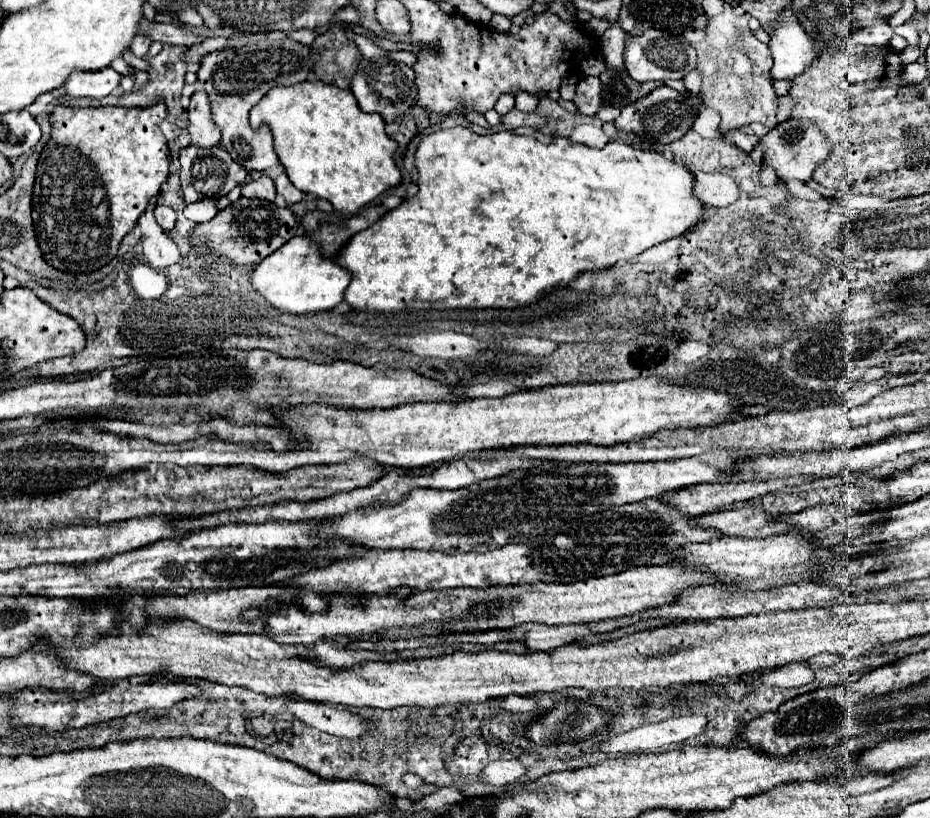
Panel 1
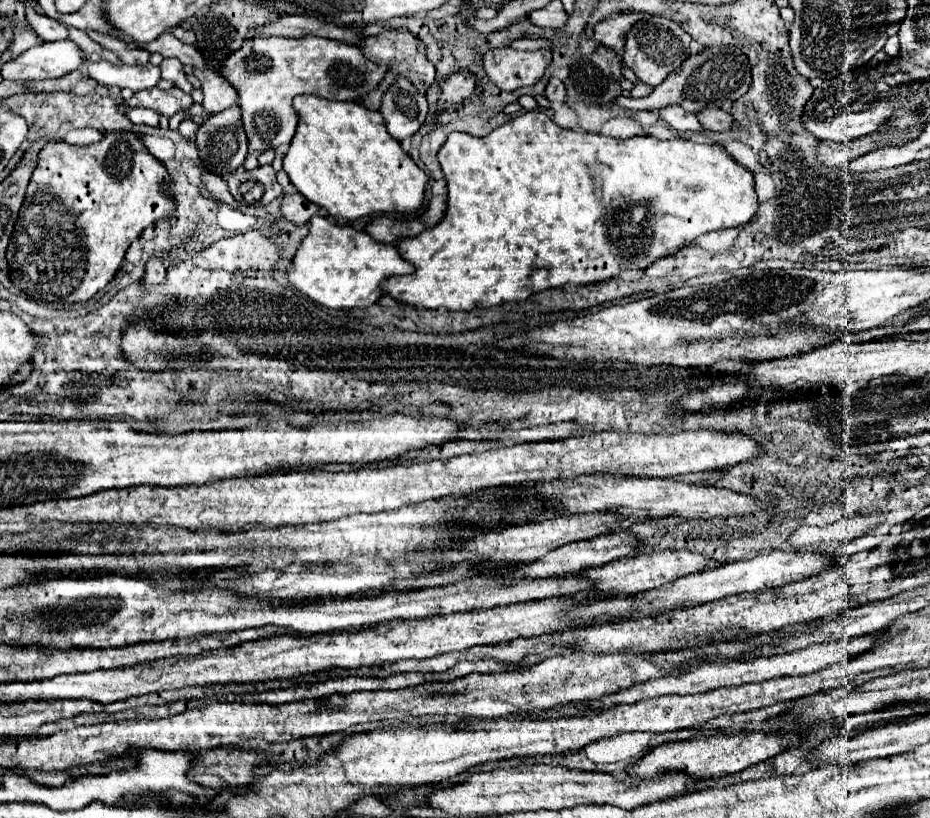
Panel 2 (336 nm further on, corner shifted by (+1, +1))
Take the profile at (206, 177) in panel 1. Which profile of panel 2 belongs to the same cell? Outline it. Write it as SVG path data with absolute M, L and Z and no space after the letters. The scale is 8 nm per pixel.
M232 105L230 109L224 109L216 115L210 115L204 125L200 125L198 129L198 135L196 135L196 145L200 149L200 159L204 163L206 169L210 169L212 173L216 175L228 175L232 171L236 171L246 155L248 155L248 137L246 137L246 131L244 131L244 125L242 125L242 111L240 111L240 105Z

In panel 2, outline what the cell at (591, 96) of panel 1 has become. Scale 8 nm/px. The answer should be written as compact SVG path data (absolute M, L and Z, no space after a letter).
M552 77L546 85L546 91L544 91L546 99L552 101L552 103L564 103L566 99L566 89L564 89L564 83L558 79L558 77Z

